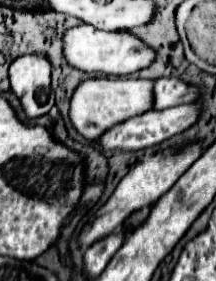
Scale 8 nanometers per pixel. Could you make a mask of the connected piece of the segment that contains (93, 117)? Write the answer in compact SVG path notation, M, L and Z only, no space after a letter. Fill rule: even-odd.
M95 77L87 79L75 89L73 99L71 99L71 127L79 131L83 137L97 139L101 137L107 129L143 115L153 109L155 95L153 95L153 79L131 79L131 77L121 77L121 79L109 79L109 77Z

